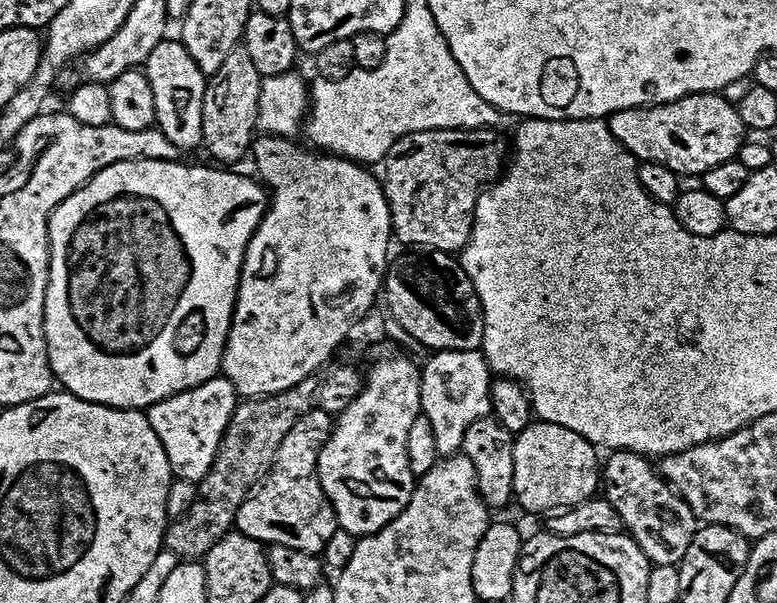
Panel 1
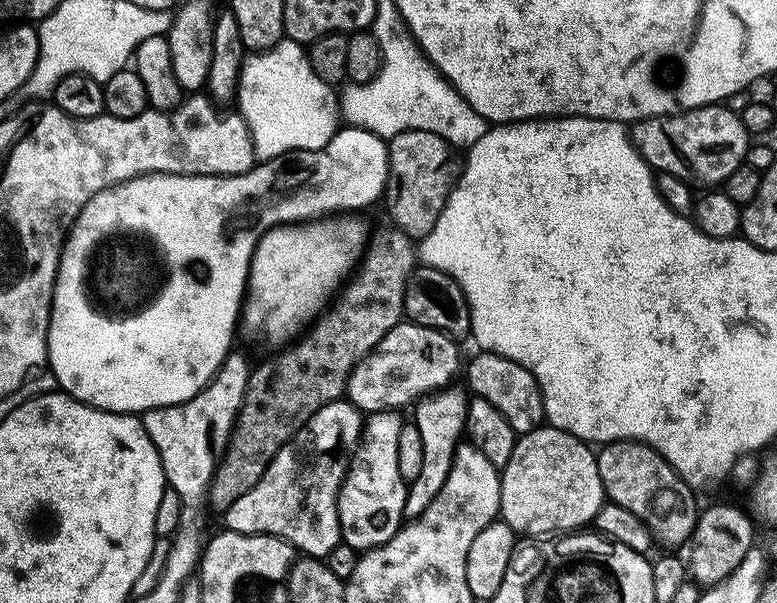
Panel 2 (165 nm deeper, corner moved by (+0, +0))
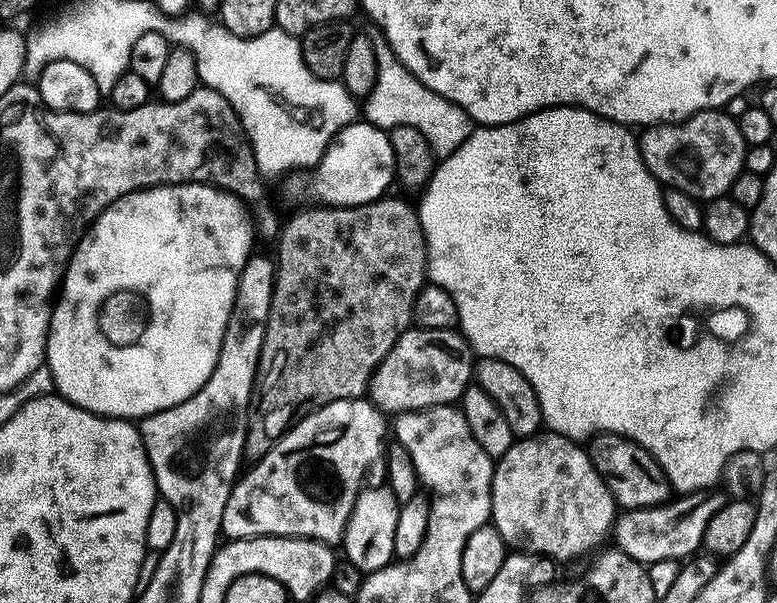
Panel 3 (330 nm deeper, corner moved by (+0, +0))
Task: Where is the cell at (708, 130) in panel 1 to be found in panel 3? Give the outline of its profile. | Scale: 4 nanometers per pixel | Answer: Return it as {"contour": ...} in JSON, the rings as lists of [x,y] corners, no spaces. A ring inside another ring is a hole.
{"contour":[[[724,110],[695,112],[688,119],[674,124],[653,124],[645,127],[639,133],[638,139],[640,157],[644,159],[644,165],[650,170],[650,174],[659,180],[661,185],[682,190],[701,202],[729,195],[734,178],[738,178],[738,174],[744,171],[746,145],[735,119],[731,115],[728,117],[726,113]]]}

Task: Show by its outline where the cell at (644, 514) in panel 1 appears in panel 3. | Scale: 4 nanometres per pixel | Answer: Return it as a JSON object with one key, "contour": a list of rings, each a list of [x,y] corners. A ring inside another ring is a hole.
{"contour":[[[601,432],[587,441],[586,451],[621,509],[655,508],[669,499],[670,485],[662,466],[658,466],[656,459],[644,447],[628,437]]]}

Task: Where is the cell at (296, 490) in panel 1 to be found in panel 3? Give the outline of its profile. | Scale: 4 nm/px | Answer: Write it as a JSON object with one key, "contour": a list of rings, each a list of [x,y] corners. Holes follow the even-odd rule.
{"contour":[[[361,398],[359,400],[339,400],[338,402],[330,402],[326,406],[322,406],[321,408],[317,408],[315,412],[309,412],[303,416],[300,417],[299,420],[296,421],[295,424],[292,425],[291,428],[288,429],[287,432],[284,433],[283,436],[279,437],[273,443],[272,448],[270,451],[268,451],[267,454],[264,456],[260,457],[259,460],[255,461],[251,465],[252,469],[249,470],[248,473],[245,471],[243,475],[237,479],[236,483],[232,485],[232,493],[230,494],[230,498],[226,502],[226,510],[222,514],[222,532],[225,537],[227,537],[228,540],[248,540],[252,536],[303,536],[307,539],[310,540],[323,540],[325,542],[333,542],[332,540],[339,541],[341,537],[344,535],[344,527],[348,525],[348,519],[350,518],[350,514],[354,510],[354,506],[356,505],[356,499],[360,497],[362,489],[365,487],[366,481],[364,481],[364,475],[367,474],[368,472],[368,467],[371,466],[372,463],[375,462],[376,459],[379,458],[381,459],[382,453],[385,451],[386,448],[386,440],[383,440],[384,436],[384,420],[385,417],[382,415],[381,411],[379,408],[376,407],[375,404],[372,403],[371,399],[368,398]]]}

